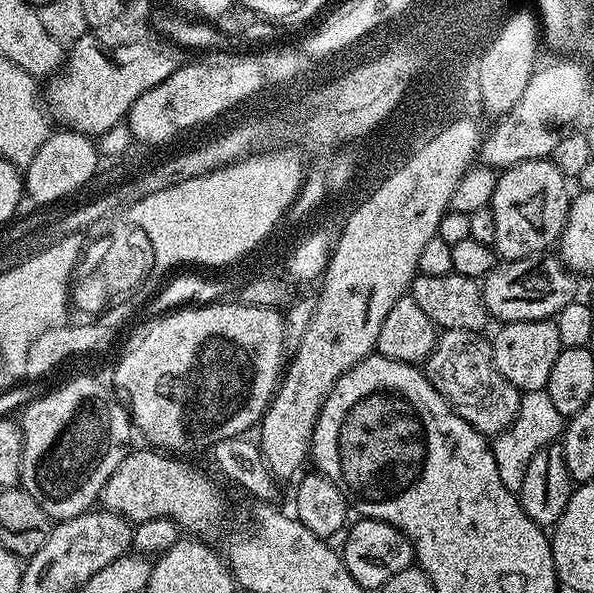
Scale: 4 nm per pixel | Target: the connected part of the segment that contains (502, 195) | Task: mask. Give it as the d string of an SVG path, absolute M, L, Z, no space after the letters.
M550 159L521 162L498 174L489 208L497 226L493 248L503 261L538 257L558 242L567 225L567 212L572 202L569 193L567 197L567 185L568 178Z

